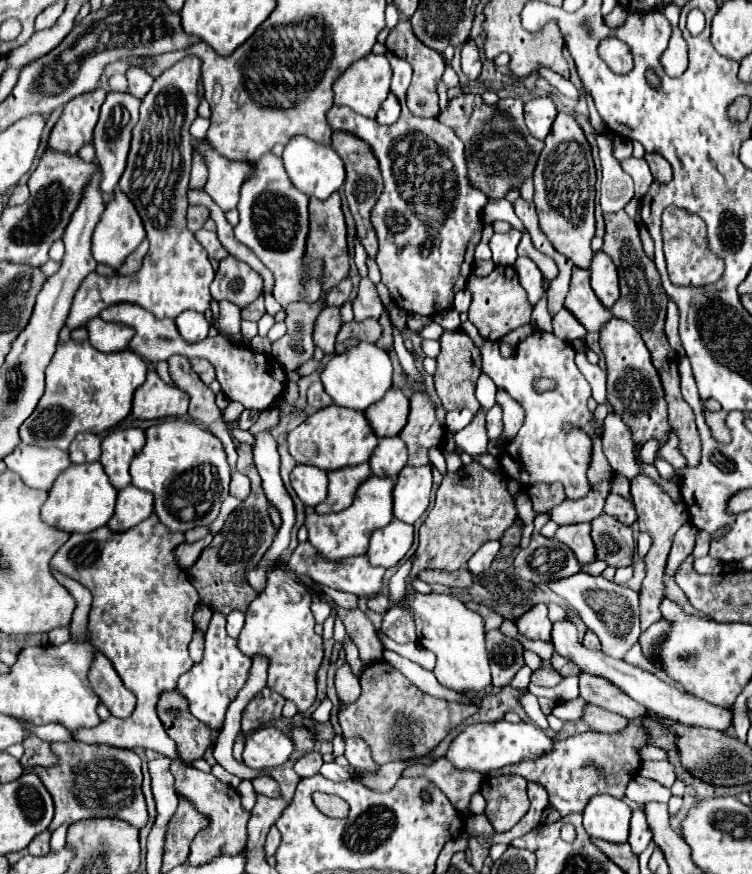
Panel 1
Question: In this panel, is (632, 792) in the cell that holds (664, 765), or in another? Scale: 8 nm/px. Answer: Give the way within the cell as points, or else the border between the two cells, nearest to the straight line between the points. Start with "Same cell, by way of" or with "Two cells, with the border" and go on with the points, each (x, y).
Two cells, with the border (637, 775), (643, 776), (644, 778), (655, 780), (656, 782), (658, 782), (658, 784), (661, 784), (662, 786), (665, 786), (666, 788), (670, 789)

